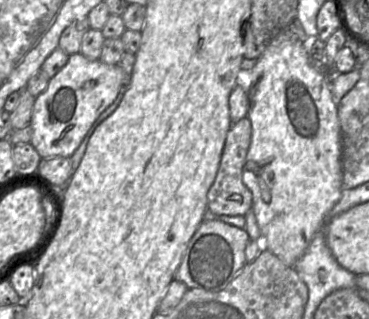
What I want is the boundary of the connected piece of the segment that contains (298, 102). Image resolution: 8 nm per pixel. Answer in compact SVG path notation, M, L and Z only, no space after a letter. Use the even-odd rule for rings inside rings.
M289 29L282 30L266 46L261 56L257 59L252 71L252 82L246 92L249 101L247 118L251 122L251 142L243 166L242 181L252 193L252 210L255 214L257 225L264 237L264 247L275 254L284 264L293 267L303 256L315 233L325 225L325 216L339 201L342 194L342 139L341 127L338 118L337 105L333 102L330 90L330 80L318 64L325 61L312 60L303 44L294 32Z

